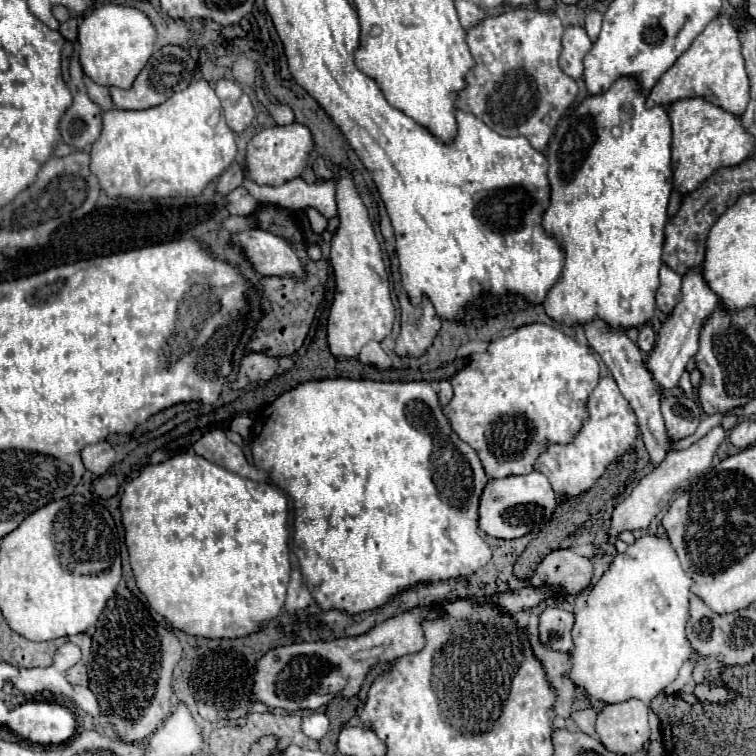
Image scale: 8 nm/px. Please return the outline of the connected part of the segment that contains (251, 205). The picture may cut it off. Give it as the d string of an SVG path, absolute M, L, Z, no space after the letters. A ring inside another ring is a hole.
M238 186L236 190L232 190L228 194L228 210L234 216L248 216L248 214L256 212L258 206L260 206L260 202L254 200L244 186Z

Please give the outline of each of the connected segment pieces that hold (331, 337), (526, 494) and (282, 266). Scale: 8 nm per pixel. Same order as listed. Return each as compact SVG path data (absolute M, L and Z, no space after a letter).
M340 172L336 180L340 228L332 238L332 266L336 274L336 292L328 316L328 348L336 360L350 360L360 354L360 348L370 340L382 342L394 324L394 306L388 290L388 274L382 260L382 250L370 224L366 206L362 204L352 176Z
M534 470L526 476L506 476L490 480L480 498L480 530L496 538L520 538L532 530L540 530L556 508L556 494L548 478Z
M254 228L238 232L234 242L244 248L244 254L252 260L256 272L262 276L306 276L304 264L298 258L294 246L290 246L290 242L278 234Z

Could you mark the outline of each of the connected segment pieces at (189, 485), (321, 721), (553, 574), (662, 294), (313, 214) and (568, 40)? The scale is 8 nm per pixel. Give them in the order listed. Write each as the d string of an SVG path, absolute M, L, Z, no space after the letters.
M193 452L176 454L164 462L146 466L142 474L134 480L130 480L124 488L124 494L120 498L120 512L122 512L122 524L126 530L126 546L130 554L130 566L134 572L134 580L138 590L146 596L150 606L164 616L164 620L174 628L182 630L192 636L202 638L242 638L246 634L254 634L258 626L264 626L272 618L278 616L278 612L284 606L286 600L286 586L291 576L289 530L288 530L288 502L284 492L272 484L272 482L254 482L248 478L242 478L218 464L212 464Z
M322 710L312 712L312 714L306 716L304 722L302 722L304 734L310 736L310 738L314 738L314 740L320 740L320 738L328 732L328 726L330 726L330 720L328 720L328 716L326 716Z
M570 548L550 552L534 570L530 584L556 584L564 588L564 594L558 596L564 600L566 596L576 596L582 592L592 578L592 560L574 554Z
M666 264L660 268L660 288L656 292L656 304L660 310L669 315L674 306L678 304L678 298L680 298L680 286L682 286L682 278L672 270L668 268Z
M308 208L306 214L308 214L308 220L310 220L312 230L314 230L316 234L322 234L322 232L326 230L326 226L328 226L328 220L326 220L318 210L314 210L314 208Z
M572 26L564 32L562 46L564 46L564 50L560 54L560 68L570 78L578 80L584 72L582 60L588 54L588 50L592 48L592 40L588 38L588 34L582 26Z

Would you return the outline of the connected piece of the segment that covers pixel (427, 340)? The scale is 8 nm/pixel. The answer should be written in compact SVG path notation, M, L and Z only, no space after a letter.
M402 288L396 290L400 302L400 320L402 332L396 340L396 354L404 356L422 356L434 342L440 330L440 318L434 312L434 306L428 298L420 306L412 306Z

